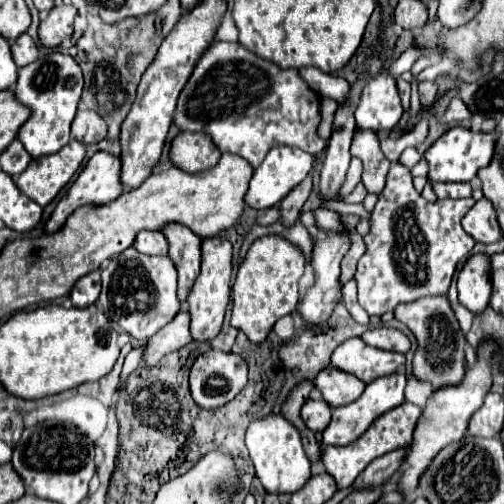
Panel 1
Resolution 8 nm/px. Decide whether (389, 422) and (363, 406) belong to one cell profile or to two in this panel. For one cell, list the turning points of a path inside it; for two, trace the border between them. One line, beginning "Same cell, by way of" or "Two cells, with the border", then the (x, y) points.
Two cells, with the border (321, 444), (333, 446), (349, 445), (356, 441), (358, 437), (361, 437), (380, 415), (404, 403)

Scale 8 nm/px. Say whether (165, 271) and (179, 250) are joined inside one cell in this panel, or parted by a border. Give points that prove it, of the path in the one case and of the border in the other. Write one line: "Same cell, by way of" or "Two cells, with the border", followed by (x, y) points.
Two cells, with the border (168, 256), (170, 256), (170, 259), (172, 259), (174, 265), (176, 266), (177, 296), (180, 300), (181, 312)

